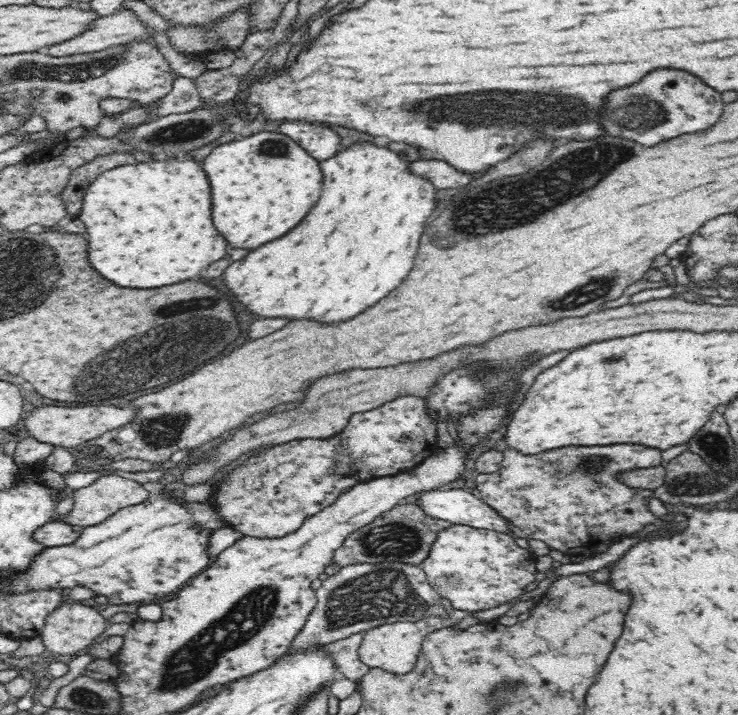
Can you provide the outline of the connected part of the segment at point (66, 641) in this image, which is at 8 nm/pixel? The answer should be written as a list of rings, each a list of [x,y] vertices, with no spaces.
[[[68,601],[48,614],[40,635],[47,654],[76,655],[92,645],[108,625],[98,610]]]

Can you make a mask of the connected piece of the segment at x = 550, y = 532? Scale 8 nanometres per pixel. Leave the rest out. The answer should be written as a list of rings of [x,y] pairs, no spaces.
[[[616,444],[616,446],[566,446],[566,448],[560,448],[560,450],[549,450],[544,451],[543,453],[533,454],[533,455],[523,455],[520,451],[516,449],[507,448],[503,451],[503,463],[501,464],[500,470],[497,470],[493,473],[480,473],[475,477],[475,483],[480,495],[480,498],[492,506],[496,510],[497,514],[500,514],[500,517],[504,518],[505,521],[511,523],[512,527],[517,534],[522,535],[529,539],[540,540],[550,547],[552,550],[560,551],[566,556],[577,556],[582,554],[582,552],[589,549],[589,545],[593,544],[604,544],[610,546],[613,543],[621,540],[622,537],[630,537],[631,535],[640,532],[646,528],[646,526],[651,525],[657,526],[662,530],[670,530],[670,528],[682,528],[680,524],[676,522],[664,522],[662,519],[656,519],[656,516],[652,516],[646,503],[649,498],[651,498],[651,492],[646,489],[633,489],[632,486],[625,485],[624,482],[616,480],[616,474],[624,472],[624,470],[634,470],[634,469],[647,469],[650,467],[657,467],[664,465],[664,462],[660,457],[660,450],[652,450],[648,446],[632,446],[632,444]]]

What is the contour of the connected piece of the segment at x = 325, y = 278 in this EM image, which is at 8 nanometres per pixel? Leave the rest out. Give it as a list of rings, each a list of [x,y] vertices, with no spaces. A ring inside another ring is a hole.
[[[353,143],[346,148],[346,150],[338,151],[334,158],[320,162],[320,168],[324,172],[324,192],[320,196],[320,202],[316,202],[316,206],[308,212],[308,216],[300,222],[300,226],[296,226],[294,230],[290,230],[288,234],[284,234],[284,238],[276,238],[276,242],[268,242],[256,250],[252,250],[246,258],[230,264],[224,272],[224,282],[228,286],[228,290],[236,296],[236,300],[240,304],[246,306],[246,310],[250,314],[256,316],[290,316],[290,318],[316,318],[318,322],[340,322],[340,320],[348,320],[350,316],[360,314],[360,310],[366,310],[368,306],[376,304],[380,298],[384,298],[386,294],[390,294],[410,272],[412,268],[412,260],[414,254],[418,252],[418,242],[424,230],[424,222],[426,218],[430,219],[433,216],[433,211],[436,209],[436,194],[437,191],[430,180],[418,176],[410,169],[410,160],[403,153],[396,153],[389,147],[384,146],[383,143]]]

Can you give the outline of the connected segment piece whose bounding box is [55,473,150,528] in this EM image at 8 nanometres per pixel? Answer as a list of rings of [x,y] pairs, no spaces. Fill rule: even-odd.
[[[113,473],[101,475],[94,483],[74,489],[72,493],[74,498],[72,510],[68,512],[68,516],[64,516],[64,518],[57,516],[55,520],[70,525],[78,525],[82,528],[98,526],[98,524],[102,524],[104,520],[110,518],[112,514],[116,514],[116,511],[121,508],[143,503],[150,496],[150,491],[146,490],[140,483]]]

